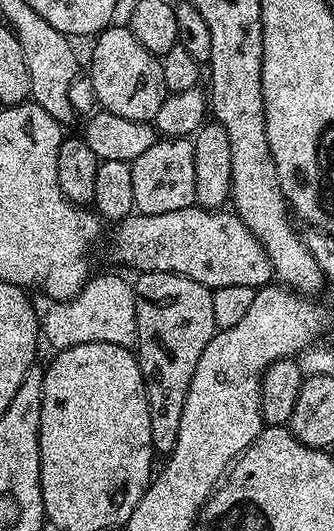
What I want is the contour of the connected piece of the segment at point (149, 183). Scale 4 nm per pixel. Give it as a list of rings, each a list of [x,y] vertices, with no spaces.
[[[163,137],[149,147],[149,151],[144,151],[137,155],[137,159],[131,162],[133,171],[133,203],[140,214],[160,215],[168,214],[169,211],[189,208],[196,204],[195,196],[197,195],[197,174],[193,161],[194,140],[191,137]]]

